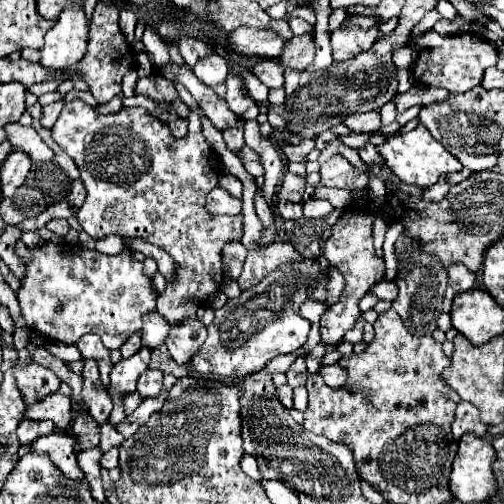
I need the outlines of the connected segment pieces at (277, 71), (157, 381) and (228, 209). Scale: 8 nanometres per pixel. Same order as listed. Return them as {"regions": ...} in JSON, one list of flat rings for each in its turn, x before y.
{"regions":[[[262,59,254,65,252,73,270,89,284,87,284,67,272,59]],[[148,369,146,373,142,373,138,377,138,389,136,391,142,397,156,397,160,393,160,389,162,389,162,377,164,377,162,371]],[[216,187,206,197,206,211,210,215,238,215,242,209,242,201,228,195,222,187]]]}

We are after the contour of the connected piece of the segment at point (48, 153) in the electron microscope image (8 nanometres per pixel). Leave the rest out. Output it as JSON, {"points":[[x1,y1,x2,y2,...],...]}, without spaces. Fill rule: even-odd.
{"points":[[10,123,6,125,6,135,12,147,28,153,32,161,52,161,54,159,54,151,42,141,42,137,38,135,34,127,22,127,20,123]]}

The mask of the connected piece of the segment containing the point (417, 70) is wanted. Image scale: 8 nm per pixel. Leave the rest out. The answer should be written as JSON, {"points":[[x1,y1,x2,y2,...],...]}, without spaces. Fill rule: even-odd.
{"points":[[462,33,456,37,448,37,448,45,444,45,444,47,432,47,432,49,420,51,416,65,412,67,412,73,424,85,444,87,450,93,458,95,458,93,470,91,472,87,480,85,484,69,494,65,496,57,498,57,498,53,488,39,484,39,476,33]]}

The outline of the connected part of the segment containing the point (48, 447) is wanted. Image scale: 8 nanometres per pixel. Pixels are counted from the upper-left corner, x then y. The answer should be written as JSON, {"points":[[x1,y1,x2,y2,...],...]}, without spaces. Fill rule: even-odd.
{"points":[[54,431,54,433,46,435,46,437,34,439,34,443,30,445,30,451,48,455,50,461,52,461,66,477,70,477,70,479,84,479,84,477,82,477,82,471,78,469,72,443,74,443,74,437]]}

